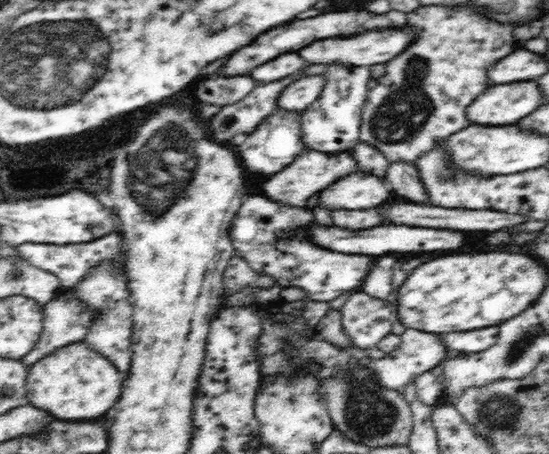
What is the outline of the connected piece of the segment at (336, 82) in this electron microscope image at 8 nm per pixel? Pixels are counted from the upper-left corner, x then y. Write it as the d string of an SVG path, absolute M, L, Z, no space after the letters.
M310 65L301 75L323 75L325 84L321 96L301 113L302 143L314 151L348 152L360 138L362 112L368 95L370 71L366 67L344 67L344 65Z

